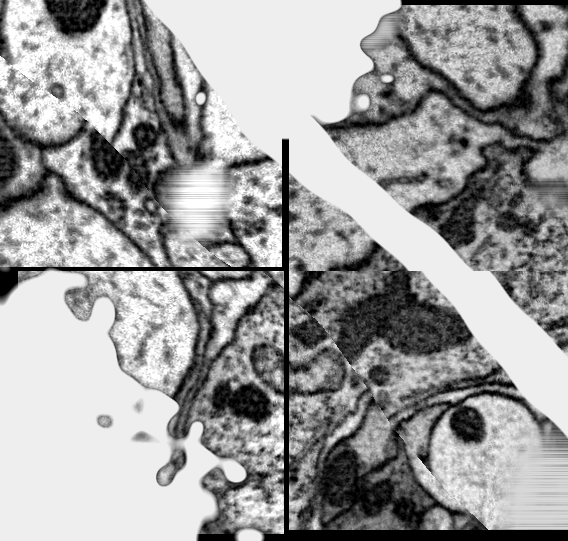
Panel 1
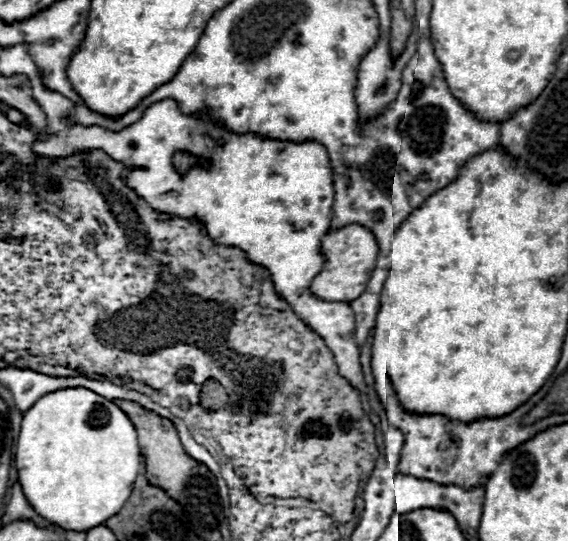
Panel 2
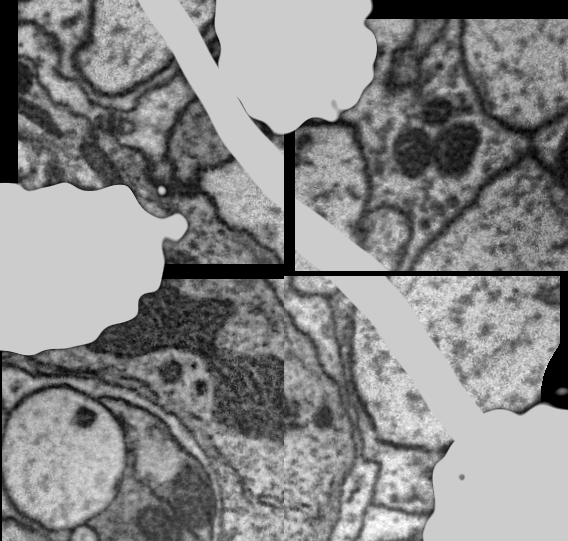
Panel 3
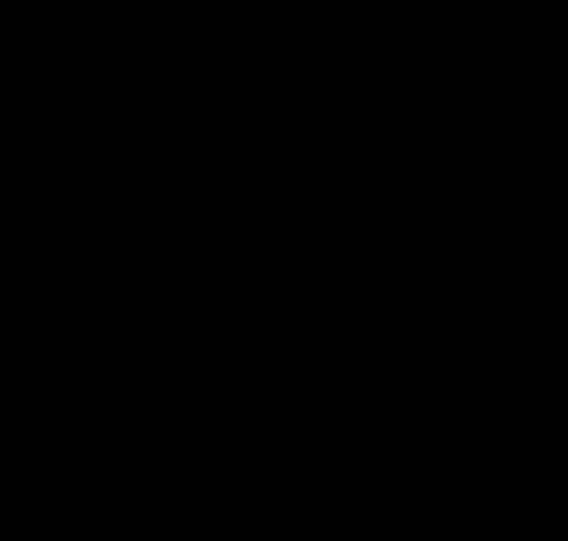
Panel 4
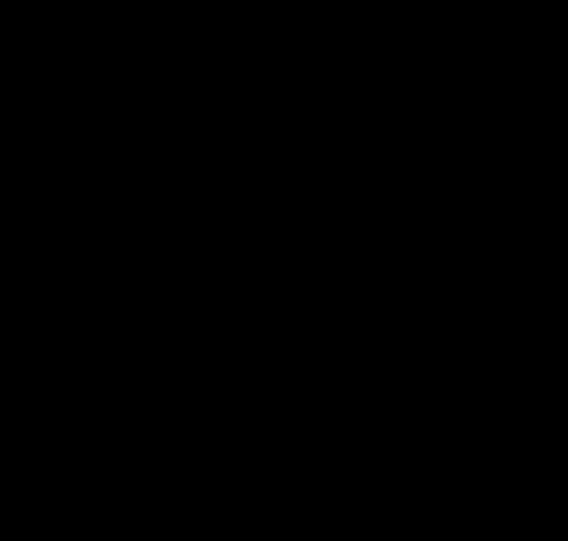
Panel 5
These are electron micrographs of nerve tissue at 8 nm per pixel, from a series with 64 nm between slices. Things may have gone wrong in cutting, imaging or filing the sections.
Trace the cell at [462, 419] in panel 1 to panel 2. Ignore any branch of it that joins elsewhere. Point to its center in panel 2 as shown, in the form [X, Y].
[77, 459]

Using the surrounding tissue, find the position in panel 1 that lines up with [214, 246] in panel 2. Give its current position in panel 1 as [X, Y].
[353, 260]

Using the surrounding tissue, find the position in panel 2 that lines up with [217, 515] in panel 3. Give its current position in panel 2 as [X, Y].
[225, 517]

